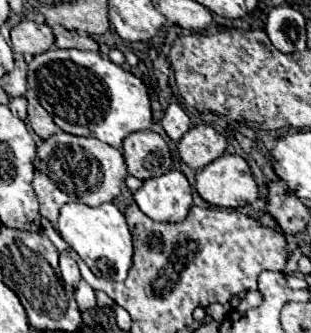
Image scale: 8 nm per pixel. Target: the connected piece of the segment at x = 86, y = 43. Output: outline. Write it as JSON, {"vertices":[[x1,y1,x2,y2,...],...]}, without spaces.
{"vertices":[[63,27,55,29,55,45,61,49,89,49,89,51,99,51,99,45,87,37,87,35,79,35,79,33,71,33]]}

